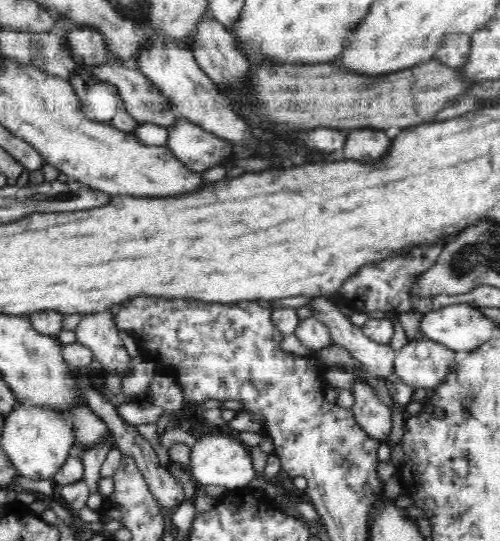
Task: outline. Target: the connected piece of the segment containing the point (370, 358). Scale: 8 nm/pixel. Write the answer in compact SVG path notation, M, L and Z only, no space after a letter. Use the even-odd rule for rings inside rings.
M319 296L305 304L305 307L311 309L312 317L319 318L321 322L327 324L330 329L330 340L332 343L345 347L352 357L361 362L363 365L362 368L367 375L377 375L386 378L389 374L394 373L394 359L397 351L393 350L389 344L377 343L375 340L367 337L363 333L362 328L355 326L351 320L349 320L349 317L341 313L333 301L331 302L327 297Z

